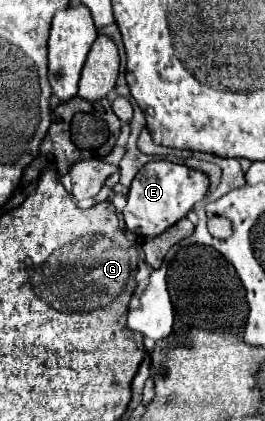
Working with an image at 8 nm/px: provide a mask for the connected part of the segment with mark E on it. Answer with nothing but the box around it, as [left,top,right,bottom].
[122,161,209,237]

